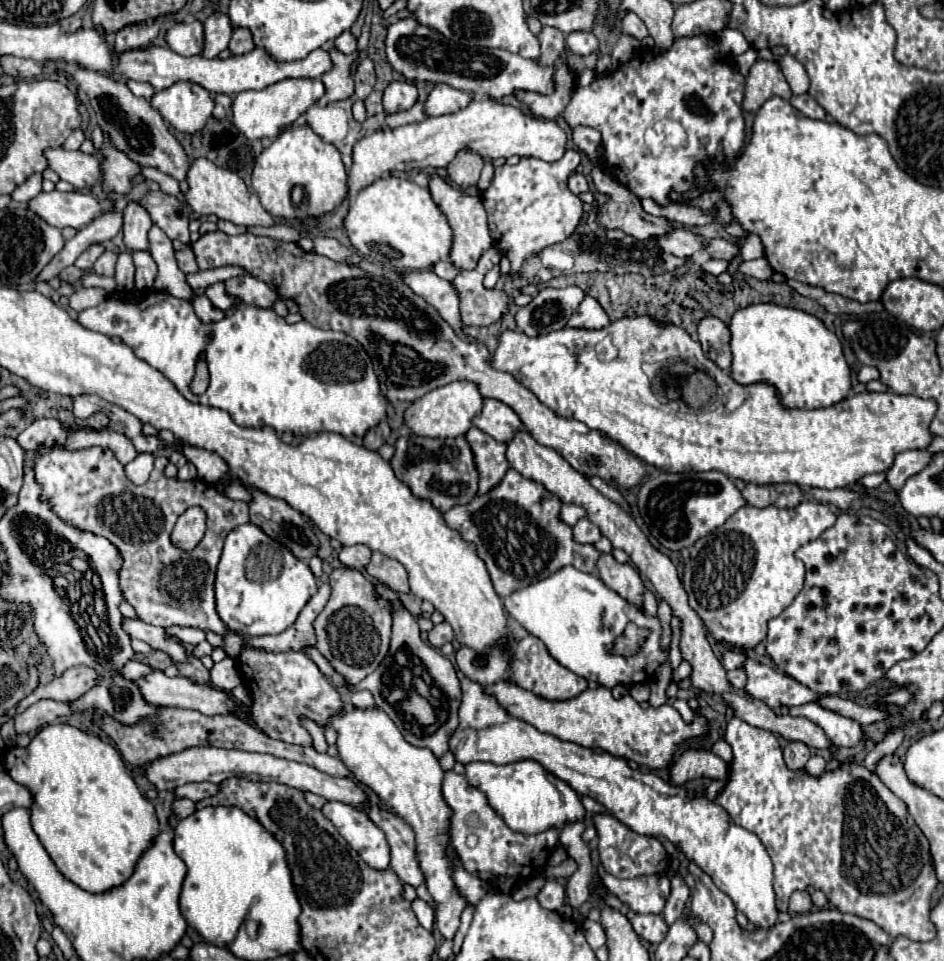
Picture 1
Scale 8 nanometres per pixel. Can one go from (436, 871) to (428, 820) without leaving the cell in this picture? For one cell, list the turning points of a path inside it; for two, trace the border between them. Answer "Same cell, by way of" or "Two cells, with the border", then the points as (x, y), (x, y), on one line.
Same cell, by way of (431, 845)

